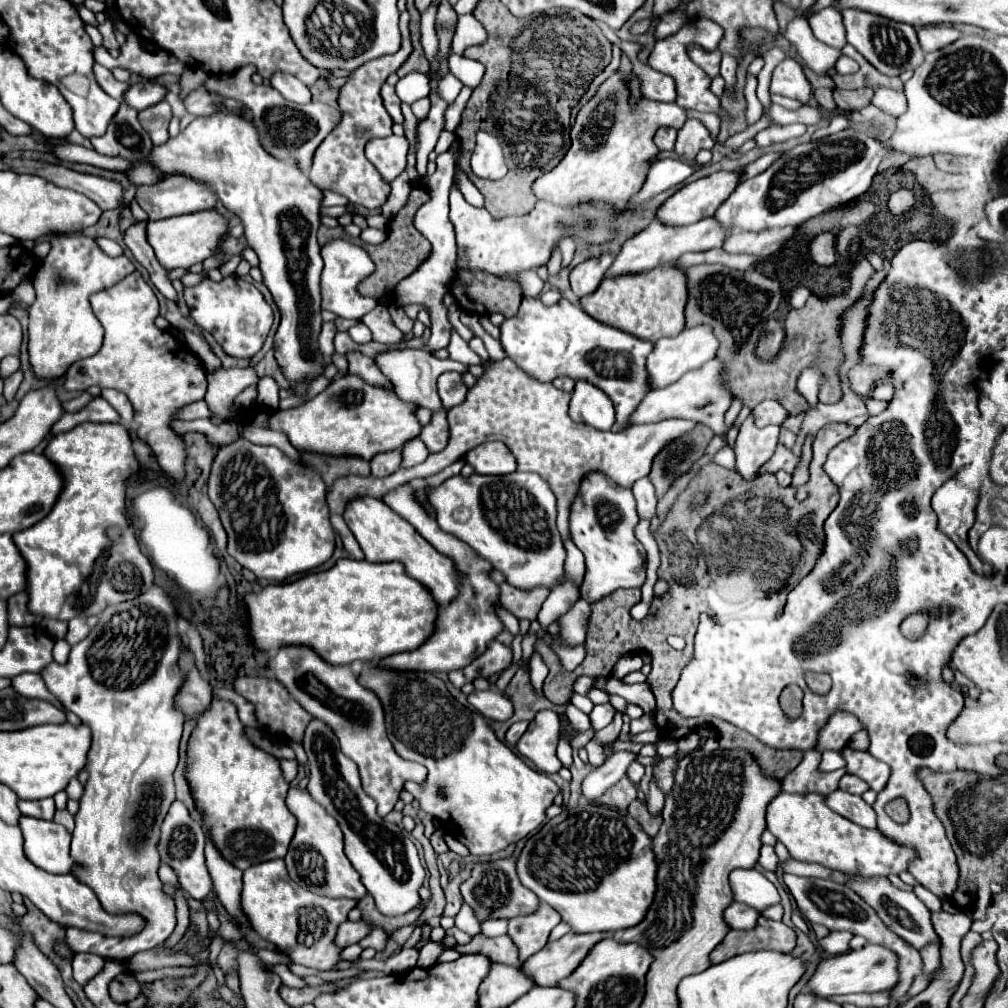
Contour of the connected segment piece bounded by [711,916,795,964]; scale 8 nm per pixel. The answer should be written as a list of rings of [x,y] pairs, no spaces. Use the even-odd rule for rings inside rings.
[[[759,918],[753,930],[735,930],[735,940],[723,940],[719,950],[711,952],[711,962],[719,964],[733,956],[753,950],[777,950],[791,952],[795,948],[795,932],[783,922]]]

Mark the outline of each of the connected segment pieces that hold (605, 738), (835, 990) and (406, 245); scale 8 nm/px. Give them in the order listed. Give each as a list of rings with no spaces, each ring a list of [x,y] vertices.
[[[615,712],[615,718],[613,718],[613,722],[607,726],[607,728],[603,728],[603,730],[599,730],[597,734],[595,734],[595,738],[599,740],[599,742],[603,742],[603,744],[611,744],[611,742],[615,742],[617,740],[617,736],[619,736],[619,732],[621,732],[621,712]]]
[[[865,944],[861,950],[849,950],[847,954],[841,956],[833,956],[823,960],[817,966],[817,972],[813,974],[813,978],[809,980],[809,988],[819,994],[819,996],[841,996],[841,994],[859,994],[859,992],[891,992],[899,982],[899,962],[897,962],[897,954],[893,956],[891,950],[887,950],[885,946],[877,946],[877,944]]]
[[[415,186],[415,188],[411,190],[411,194],[409,194],[407,204],[397,212],[397,216],[393,216],[393,218],[389,220],[389,236],[387,236],[387,240],[385,240],[383,244],[377,244],[377,246],[363,242],[365,250],[371,254],[371,258],[373,258],[373,262],[375,262],[375,266],[377,266],[377,270],[375,270],[367,280],[363,280],[361,286],[359,286],[359,292],[361,292],[363,296],[375,298],[375,288],[377,288],[377,296],[393,298],[393,292],[395,292],[397,284],[399,284],[403,278],[407,278],[409,274],[413,274],[413,272],[421,266],[423,258],[429,258],[429,254],[431,254],[431,244],[413,228],[413,218],[417,208],[429,199],[430,195],[423,186]]]

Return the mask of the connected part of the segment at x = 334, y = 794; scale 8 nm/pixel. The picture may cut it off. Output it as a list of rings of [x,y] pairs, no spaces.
[[[313,718],[303,734],[303,748],[309,758],[309,794],[339,822],[345,836],[345,854],[353,868],[361,874],[361,882],[375,898],[375,904],[385,916],[399,916],[413,910],[421,898],[419,888],[425,878],[415,844],[409,836],[377,814],[377,804],[361,786],[357,764],[347,758],[337,742],[337,736],[325,722]]]

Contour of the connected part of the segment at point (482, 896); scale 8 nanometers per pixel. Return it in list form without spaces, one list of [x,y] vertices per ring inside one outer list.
[[[507,856],[495,862],[481,862],[475,864],[471,878],[463,882],[461,886],[461,894],[463,900],[475,910],[477,918],[483,920],[491,920],[491,918],[515,918],[515,916],[525,916],[531,914],[533,910],[537,910],[539,898],[525,886],[521,886],[521,880],[517,876],[517,858],[515,856]]]

